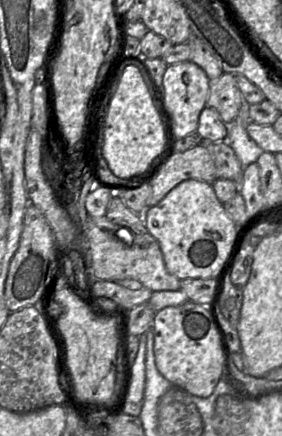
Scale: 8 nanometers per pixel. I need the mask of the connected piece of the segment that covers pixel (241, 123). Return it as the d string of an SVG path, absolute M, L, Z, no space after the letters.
M244 99L237 117L228 125L227 142L239 158L244 170L250 163L256 162L264 150L251 139L247 126L251 122L249 115L250 104Z

